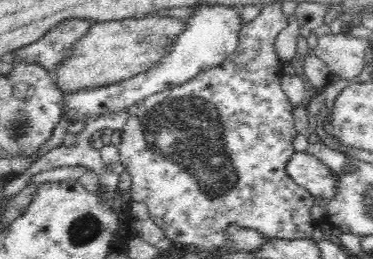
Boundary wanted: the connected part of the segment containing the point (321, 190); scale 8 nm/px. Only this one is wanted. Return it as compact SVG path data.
M307 152L293 153L286 171L293 182L305 188L314 198L331 201L337 195L338 176L327 164Z

